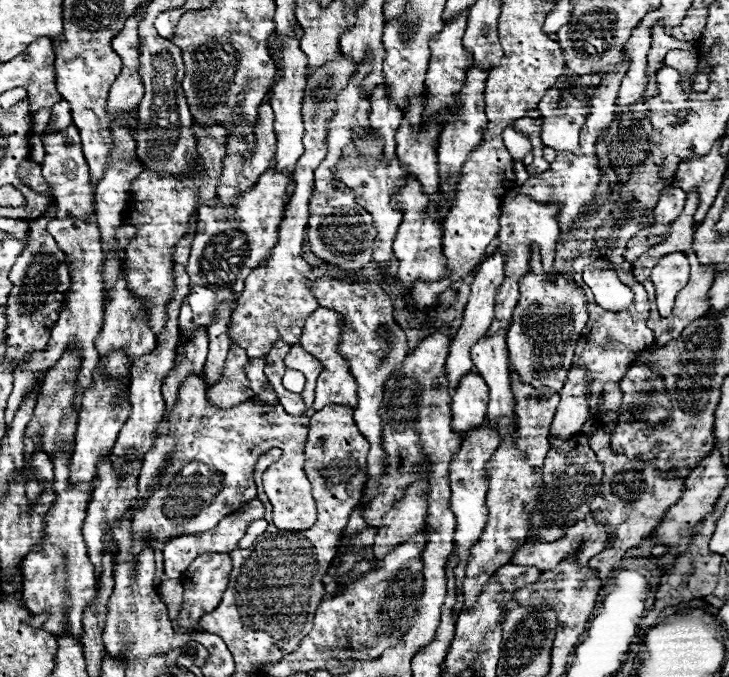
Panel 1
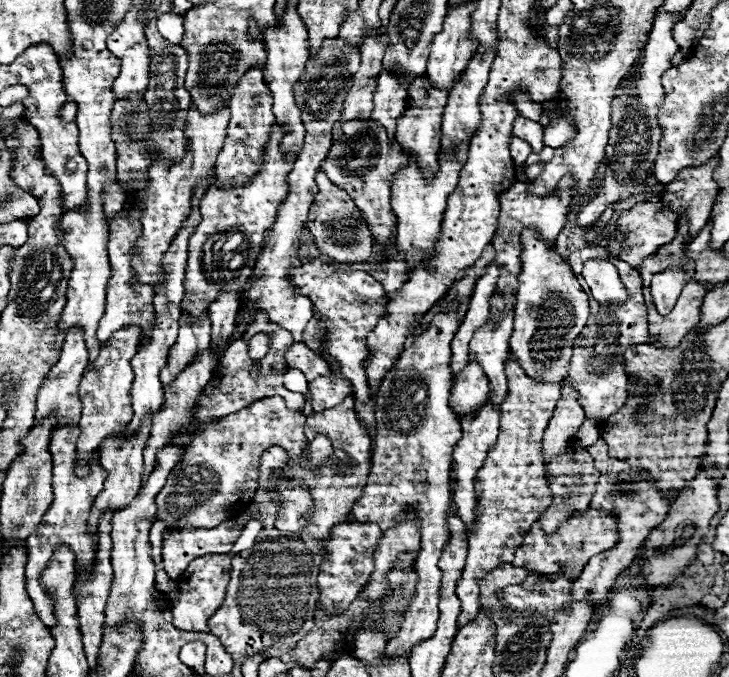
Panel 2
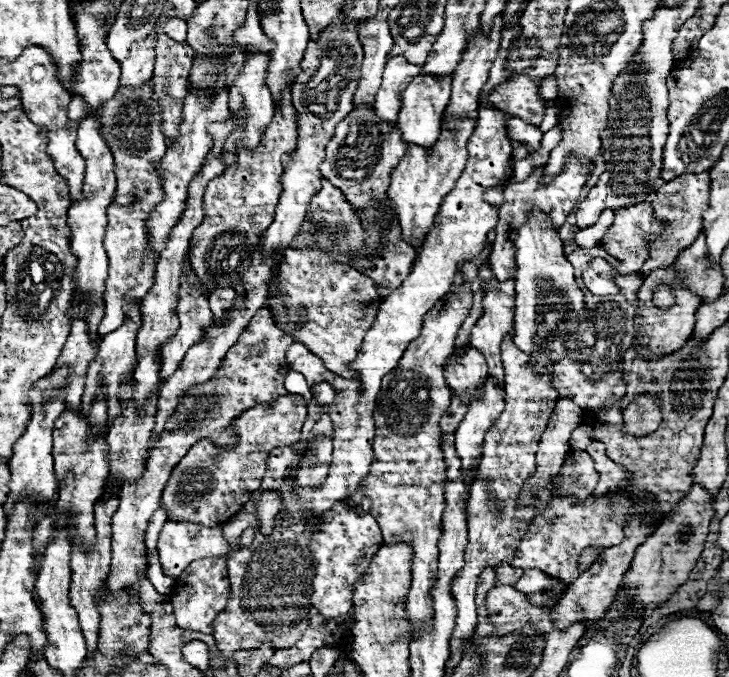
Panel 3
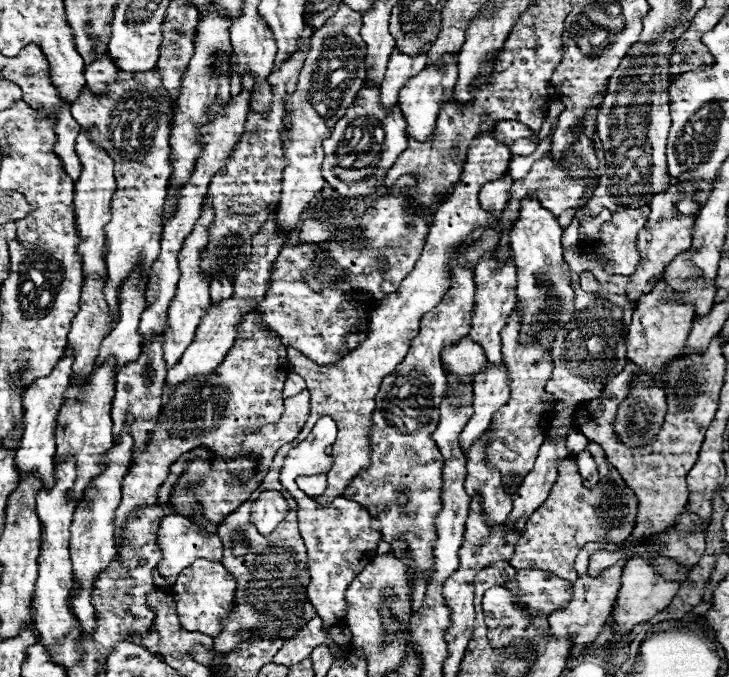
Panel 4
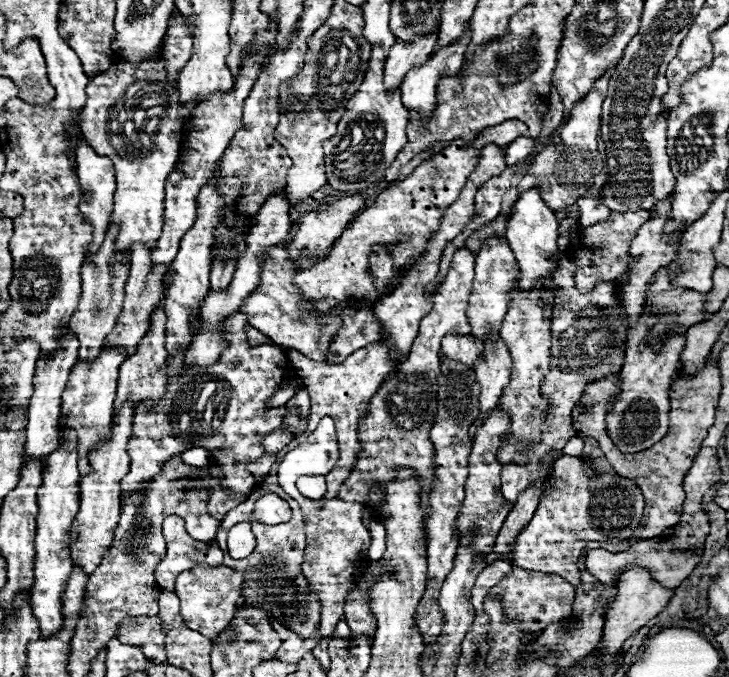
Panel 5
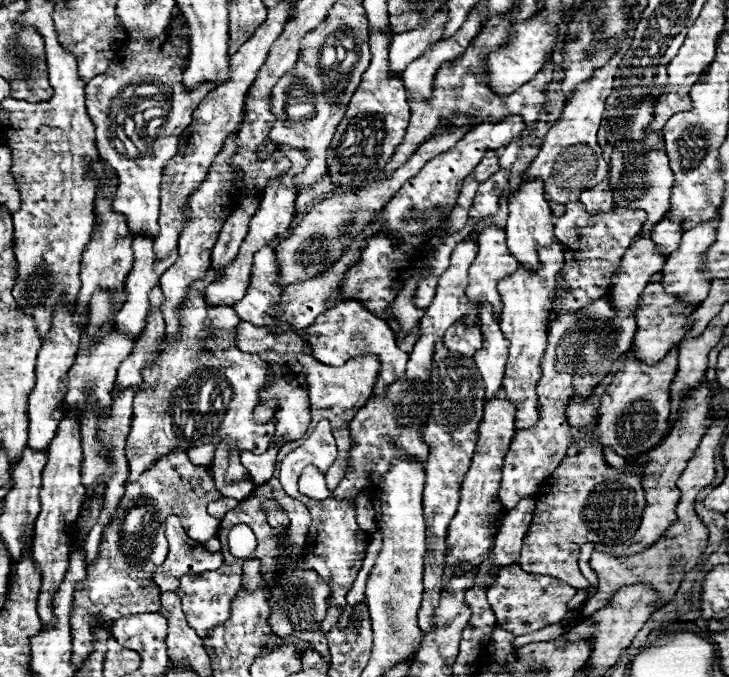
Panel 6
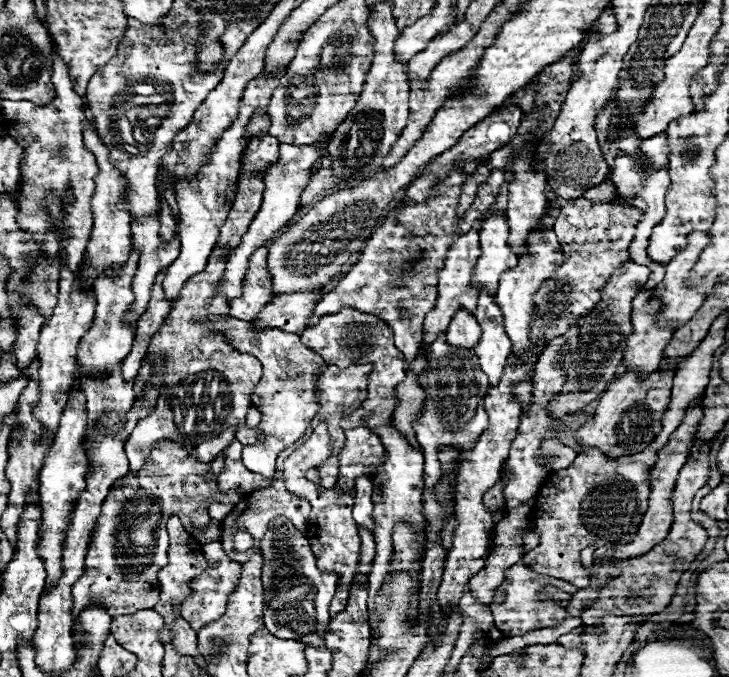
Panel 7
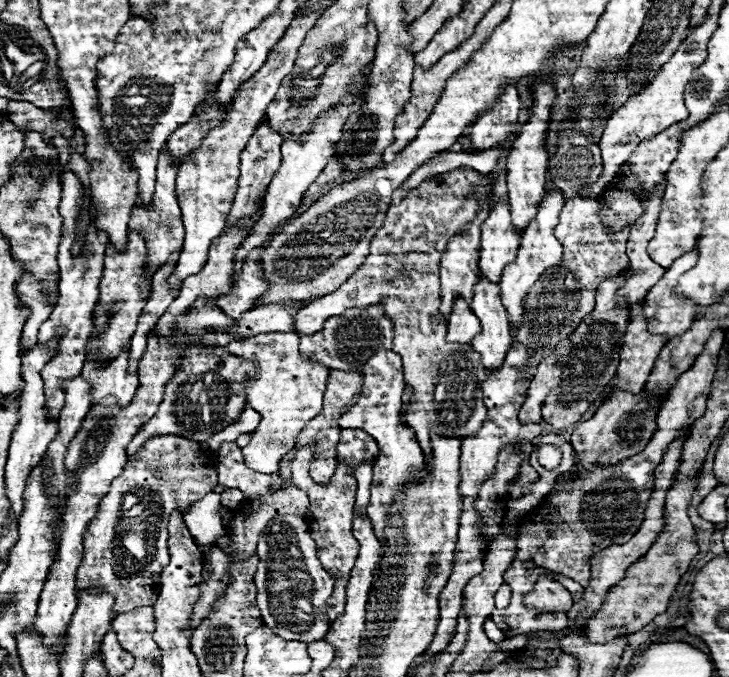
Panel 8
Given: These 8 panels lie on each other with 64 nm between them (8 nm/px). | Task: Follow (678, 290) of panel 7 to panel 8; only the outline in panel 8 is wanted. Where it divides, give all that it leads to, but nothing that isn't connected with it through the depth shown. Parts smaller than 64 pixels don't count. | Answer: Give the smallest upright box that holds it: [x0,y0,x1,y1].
[644,250,696,342]

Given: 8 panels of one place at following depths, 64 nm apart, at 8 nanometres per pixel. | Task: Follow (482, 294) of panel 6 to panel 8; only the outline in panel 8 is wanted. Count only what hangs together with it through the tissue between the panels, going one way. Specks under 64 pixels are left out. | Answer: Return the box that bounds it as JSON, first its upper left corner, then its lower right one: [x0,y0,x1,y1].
[480,200,520,282]

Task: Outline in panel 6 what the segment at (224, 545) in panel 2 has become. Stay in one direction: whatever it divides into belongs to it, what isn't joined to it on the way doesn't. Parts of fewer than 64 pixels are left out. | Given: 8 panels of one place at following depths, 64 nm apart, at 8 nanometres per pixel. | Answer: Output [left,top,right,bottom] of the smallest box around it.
[154,516,224,592]

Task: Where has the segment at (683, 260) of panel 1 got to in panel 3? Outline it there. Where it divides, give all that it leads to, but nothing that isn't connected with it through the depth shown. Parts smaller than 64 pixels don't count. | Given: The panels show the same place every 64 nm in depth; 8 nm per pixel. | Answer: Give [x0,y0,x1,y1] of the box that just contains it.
[654,288,674,308]

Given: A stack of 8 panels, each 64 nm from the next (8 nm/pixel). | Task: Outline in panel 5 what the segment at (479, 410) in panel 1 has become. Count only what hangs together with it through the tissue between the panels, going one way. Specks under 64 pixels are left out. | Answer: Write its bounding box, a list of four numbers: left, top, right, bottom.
[442,332,484,366]

